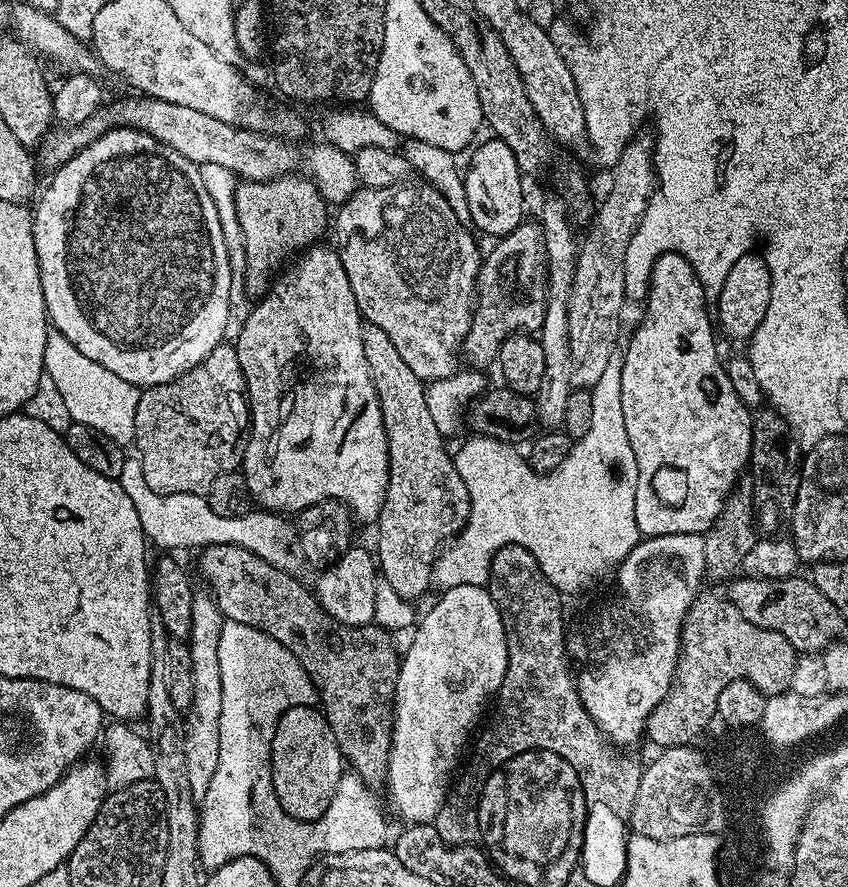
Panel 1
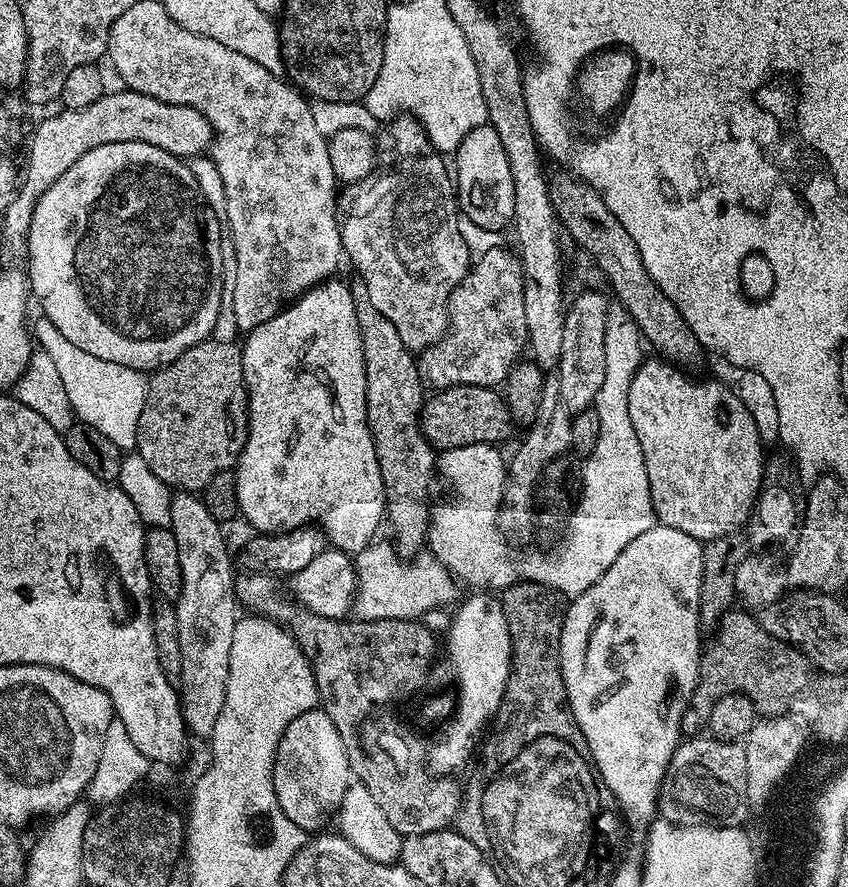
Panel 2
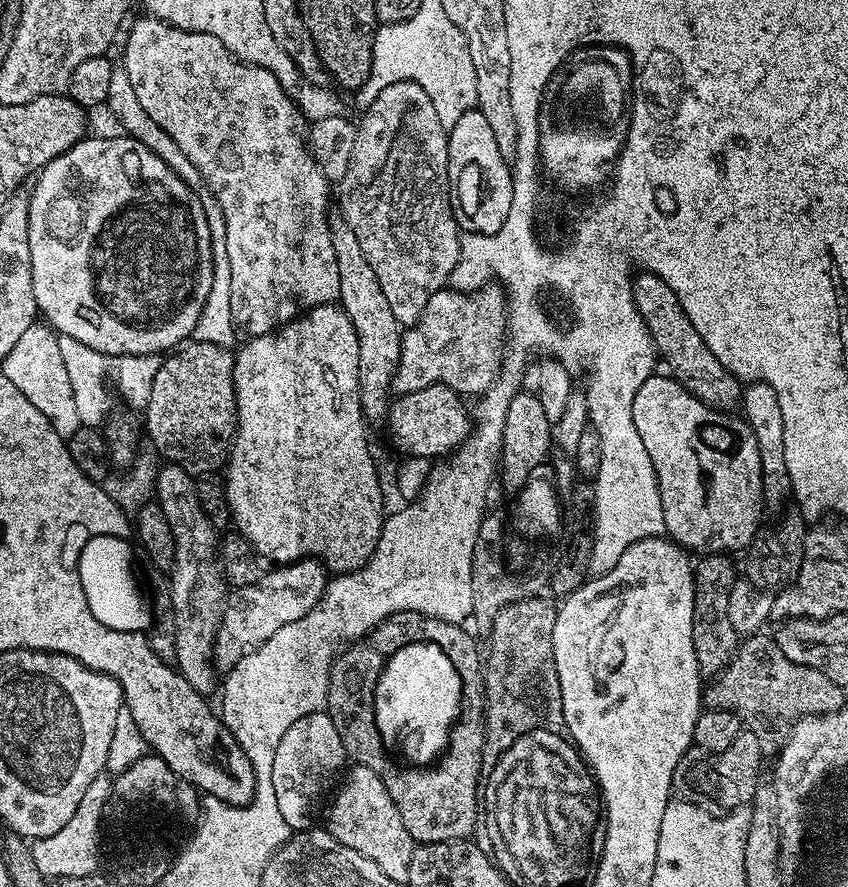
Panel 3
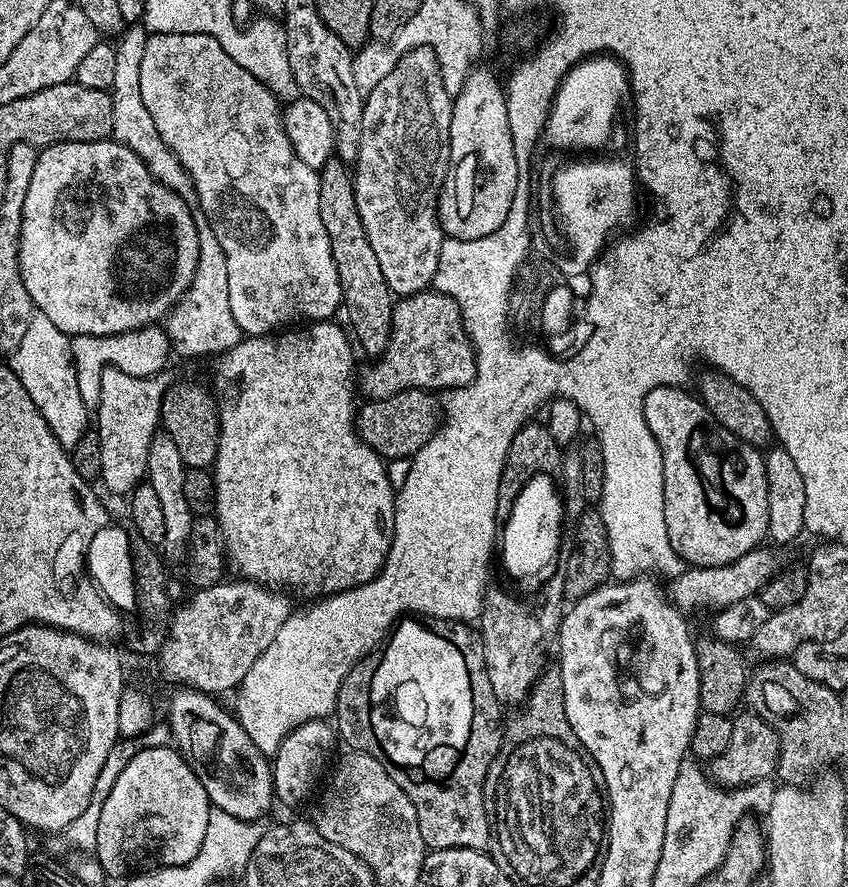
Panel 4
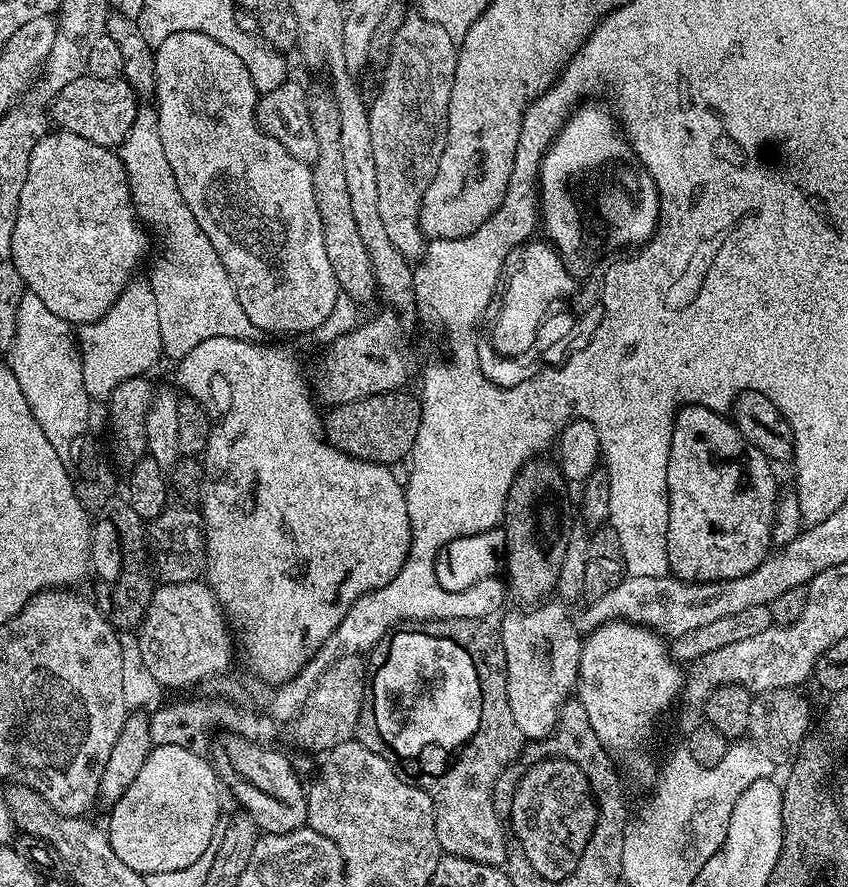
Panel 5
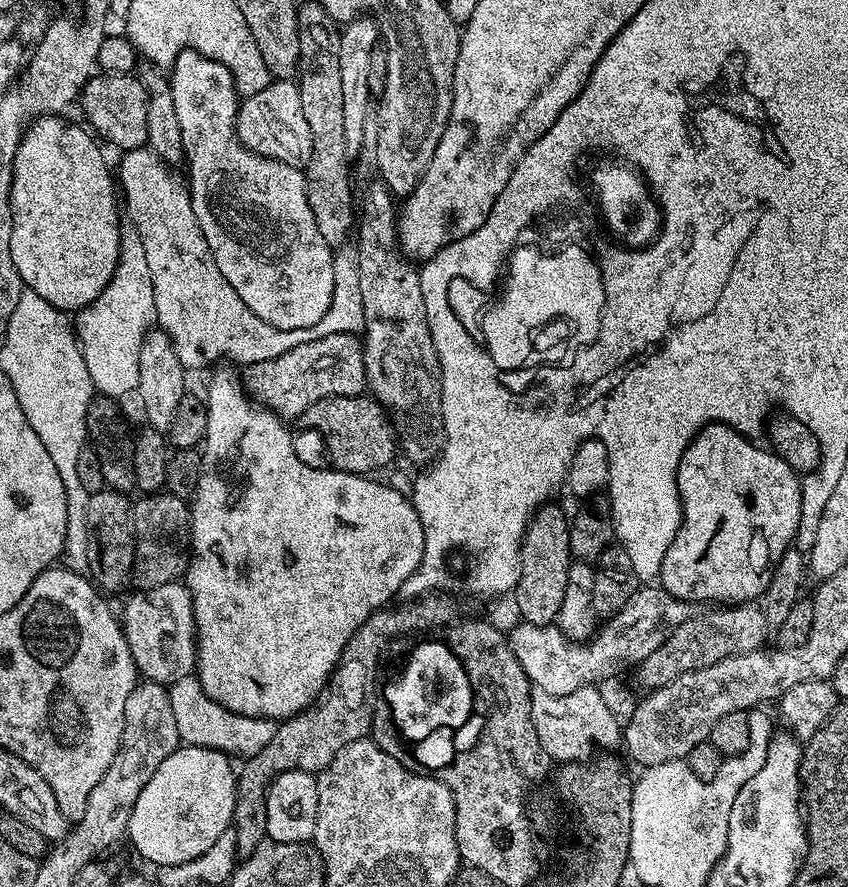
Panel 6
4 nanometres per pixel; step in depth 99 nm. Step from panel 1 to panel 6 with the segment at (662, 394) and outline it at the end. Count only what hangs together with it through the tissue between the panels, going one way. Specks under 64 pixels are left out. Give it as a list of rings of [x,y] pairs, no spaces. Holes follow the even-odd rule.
[[[708,424],[686,446],[676,471],[682,511],[680,529],[662,558],[659,587],[674,598],[709,600],[712,606],[756,602],[770,585],[772,570],[783,552],[793,547],[799,526],[801,477],[782,457],[767,447],[759,448],[749,437],[725,424]]]

